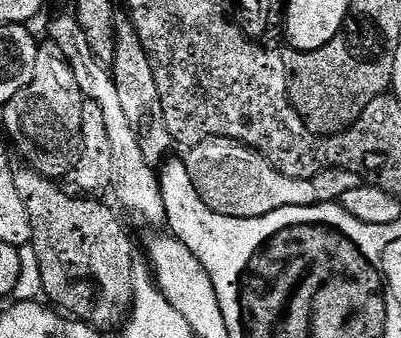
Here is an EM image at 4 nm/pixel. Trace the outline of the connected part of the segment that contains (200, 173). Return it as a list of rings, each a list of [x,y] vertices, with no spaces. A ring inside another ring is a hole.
[[[208,140],[190,147],[186,154],[187,171],[193,180],[193,188],[197,188],[197,196],[201,196],[201,200],[205,200],[205,204],[213,208],[213,212],[221,212],[221,216],[260,218],[269,212],[277,212],[277,208],[313,206],[319,201],[317,188],[312,179],[285,176],[280,170],[273,168],[268,158],[263,158],[250,146],[230,140]]]

